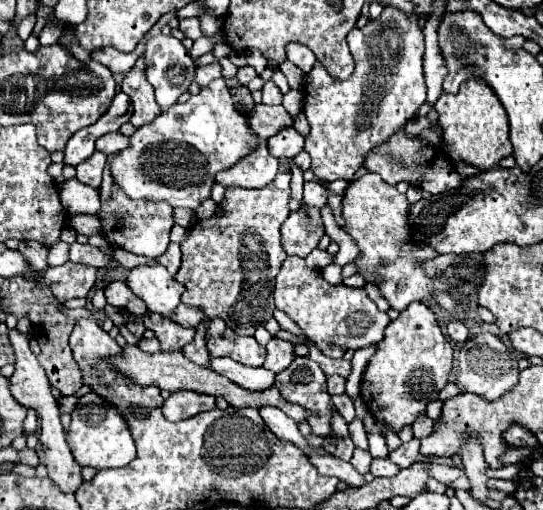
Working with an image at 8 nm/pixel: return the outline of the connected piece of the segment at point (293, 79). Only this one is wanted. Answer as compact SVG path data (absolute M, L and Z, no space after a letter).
M290 60L280 62L278 70L288 78L288 84L292 90L302 90L304 88L304 72L300 68L296 68Z

